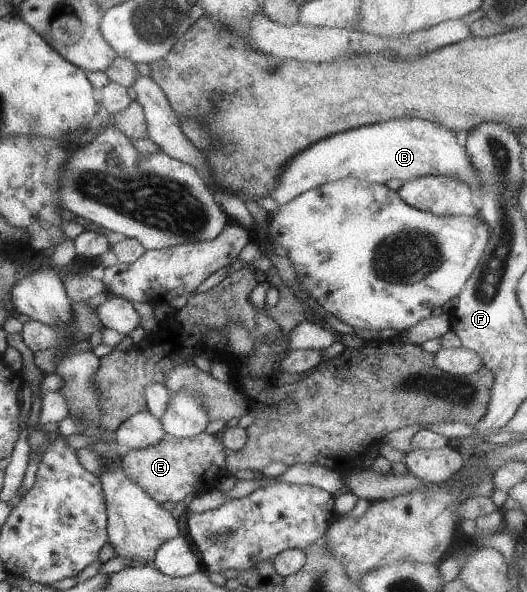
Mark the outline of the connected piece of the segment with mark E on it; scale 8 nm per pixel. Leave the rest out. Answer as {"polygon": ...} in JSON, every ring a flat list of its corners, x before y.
{"polygon":[[204,432,188,438,168,434,152,446,125,451,122,466,126,476,134,484,138,484,150,498,154,498,160,504,176,504,192,492,199,495,206,490,214,489,219,479,228,474,225,465,228,451,225,451,225,448,216,435]]}

